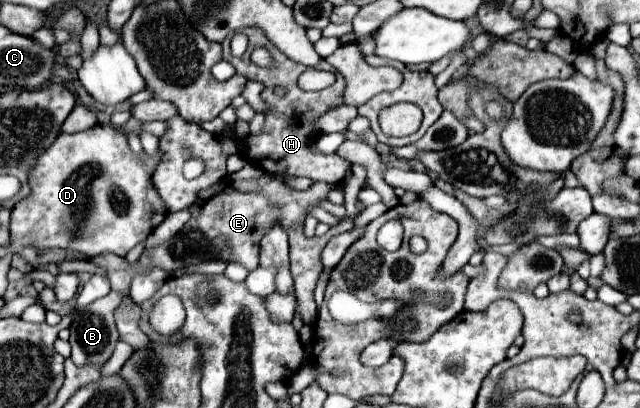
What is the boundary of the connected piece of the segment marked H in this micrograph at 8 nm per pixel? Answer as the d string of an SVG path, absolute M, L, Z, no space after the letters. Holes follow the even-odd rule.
M250 26L250 28L244 28L240 30L244 32L248 38L250 38L250 44L248 44L248 50L244 52L244 56L240 58L232 58L230 56L230 38L226 36L224 42L222 42L222 48L224 48L224 60L228 60L238 74L246 76L248 80L256 80L256 82L262 82L266 88L262 90L262 100L268 102L274 112L268 114L266 118L266 126L264 126L264 132L254 138L254 136L248 136L244 140L244 152L246 156L256 162L258 166L262 166L266 172L270 174L292 174L292 176L306 176L306 178L312 178L314 181L322 181L328 184L342 182L346 168L350 166L348 160L336 156L336 154L330 154L330 156L324 156L324 154L318 154L312 150L312 142L314 142L314 136L316 136L316 130L314 130L314 120L334 108L336 104L342 104L342 92L344 92L344 78L340 74L336 74L336 82L330 86L330 88L324 88L320 92L304 92L300 86L298 86L298 78L300 74L304 72L304 66L302 64L296 64L292 62L290 58L286 58L268 38L266 34L258 28L258 26ZM258 46L266 46L272 54L274 54L274 60L276 64L270 68L270 70L262 70L258 66L254 66L250 62L250 52ZM280 86L286 90L284 96L276 96L274 94L274 88Z

